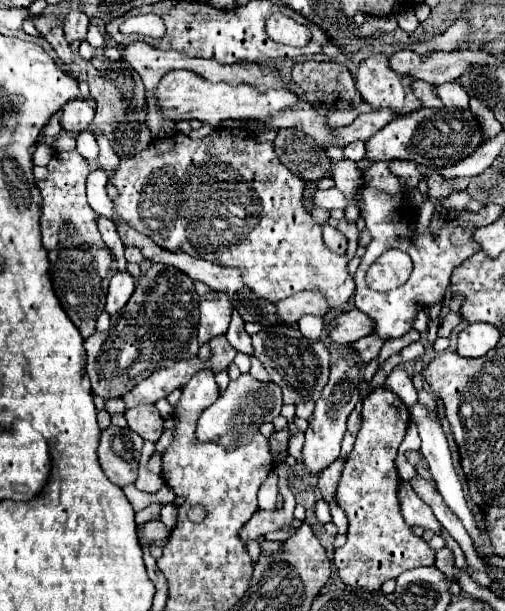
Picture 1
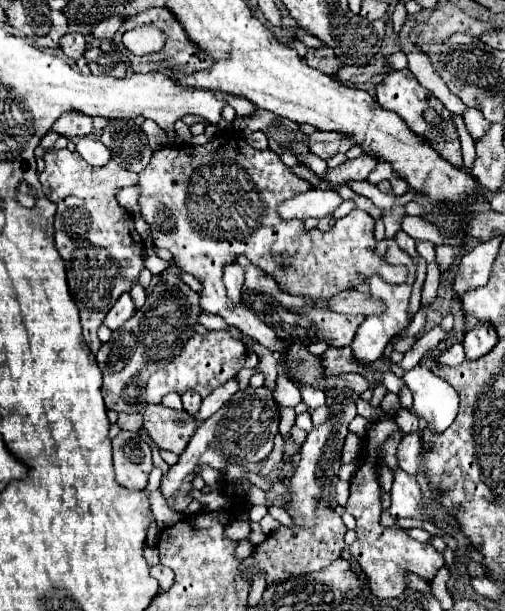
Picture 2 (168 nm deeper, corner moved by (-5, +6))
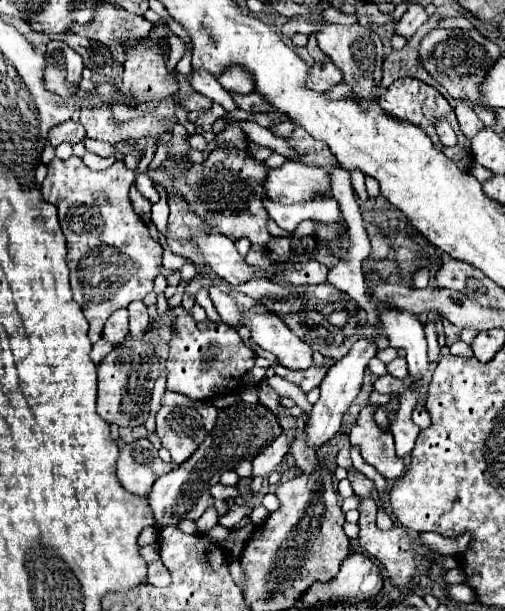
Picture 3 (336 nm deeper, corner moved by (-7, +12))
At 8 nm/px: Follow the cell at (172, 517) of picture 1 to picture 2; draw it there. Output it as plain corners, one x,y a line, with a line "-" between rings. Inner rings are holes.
266,386
246,390
238,390
216,414
206,418
194,432
186,450
180,454
178,464
174,464
168,474
162,476
160,492
168,500
168,506
174,512
184,512
192,500
192,478
198,474
198,466
210,464
220,470
224,462
260,462
272,450
272,440
278,432
280,422
280,406
272,396
272,390

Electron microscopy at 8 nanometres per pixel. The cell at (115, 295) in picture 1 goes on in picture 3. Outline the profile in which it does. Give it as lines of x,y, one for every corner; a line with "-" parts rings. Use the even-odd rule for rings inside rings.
120,310
120,312
114,312
108,320
106,320
106,326
104,326
104,338
112,344
112,346
118,346
126,340
128,336
128,310

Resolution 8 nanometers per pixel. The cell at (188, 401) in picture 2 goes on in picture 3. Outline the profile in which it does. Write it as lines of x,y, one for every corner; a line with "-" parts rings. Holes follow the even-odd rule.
198,404
198,412
202,414
202,418
204,418
204,426
206,426
206,430
210,432
210,430
216,426
218,410
216,410
214,406
200,406
200,404

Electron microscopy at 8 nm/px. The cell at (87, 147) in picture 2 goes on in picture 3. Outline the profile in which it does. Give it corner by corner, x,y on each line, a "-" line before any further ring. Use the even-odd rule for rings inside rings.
86,152
82,160
84,160
84,164
86,164
88,168
92,168
92,170
106,170
106,168
110,168
110,166
116,162
114,156
110,156
110,158
100,158
100,156
90,154
90,152

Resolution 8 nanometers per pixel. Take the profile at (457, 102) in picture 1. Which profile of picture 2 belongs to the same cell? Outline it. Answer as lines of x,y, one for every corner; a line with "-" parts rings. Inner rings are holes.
470,106
466,108
464,122
466,122
466,128
472,134
472,138
480,138
480,134
484,134
484,130
488,130
488,120
476,108
470,108

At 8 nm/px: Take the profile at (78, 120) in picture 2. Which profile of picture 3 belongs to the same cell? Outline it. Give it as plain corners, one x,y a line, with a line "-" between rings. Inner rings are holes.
68,120
68,122
64,122
64,124
58,124
58,128
52,128
48,140
50,140
50,144
56,148
56,146
62,144
62,142
70,142
70,144
74,146
74,144
78,144
84,136
86,136
86,134
84,134
84,128
80,126
80,122

